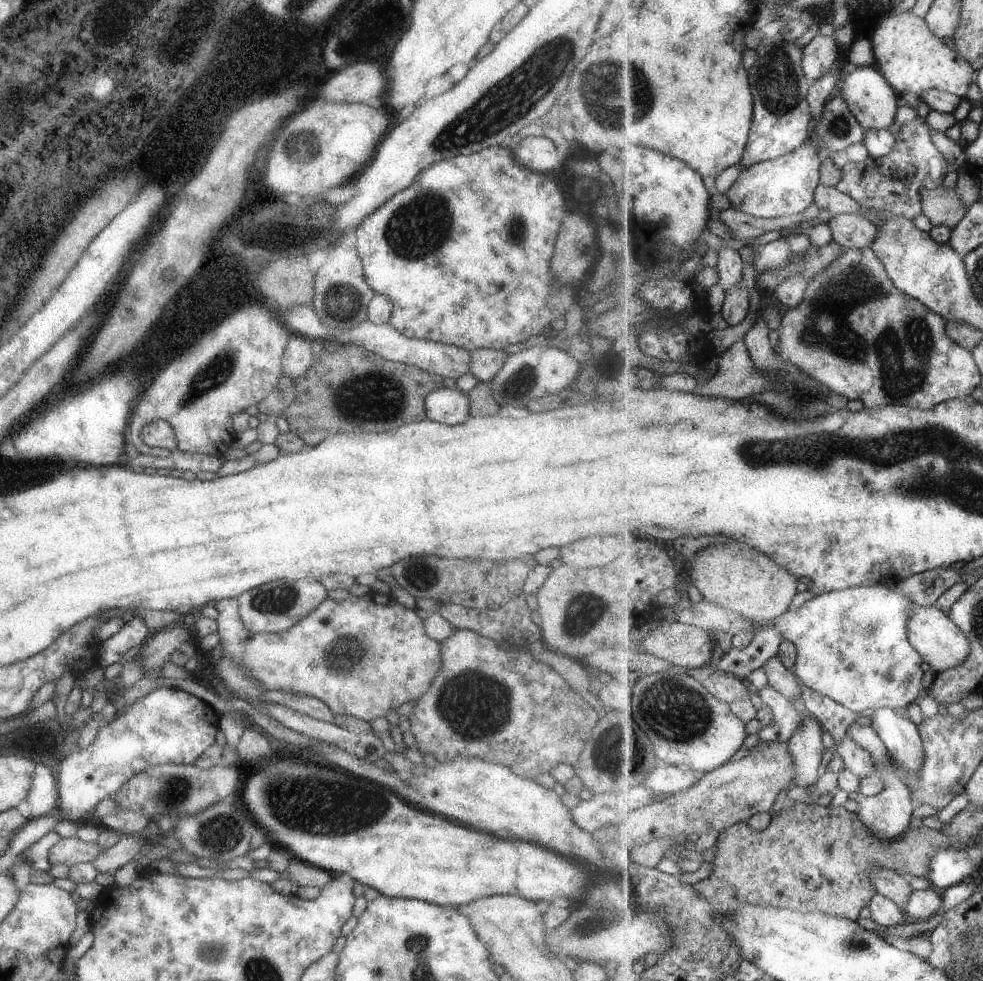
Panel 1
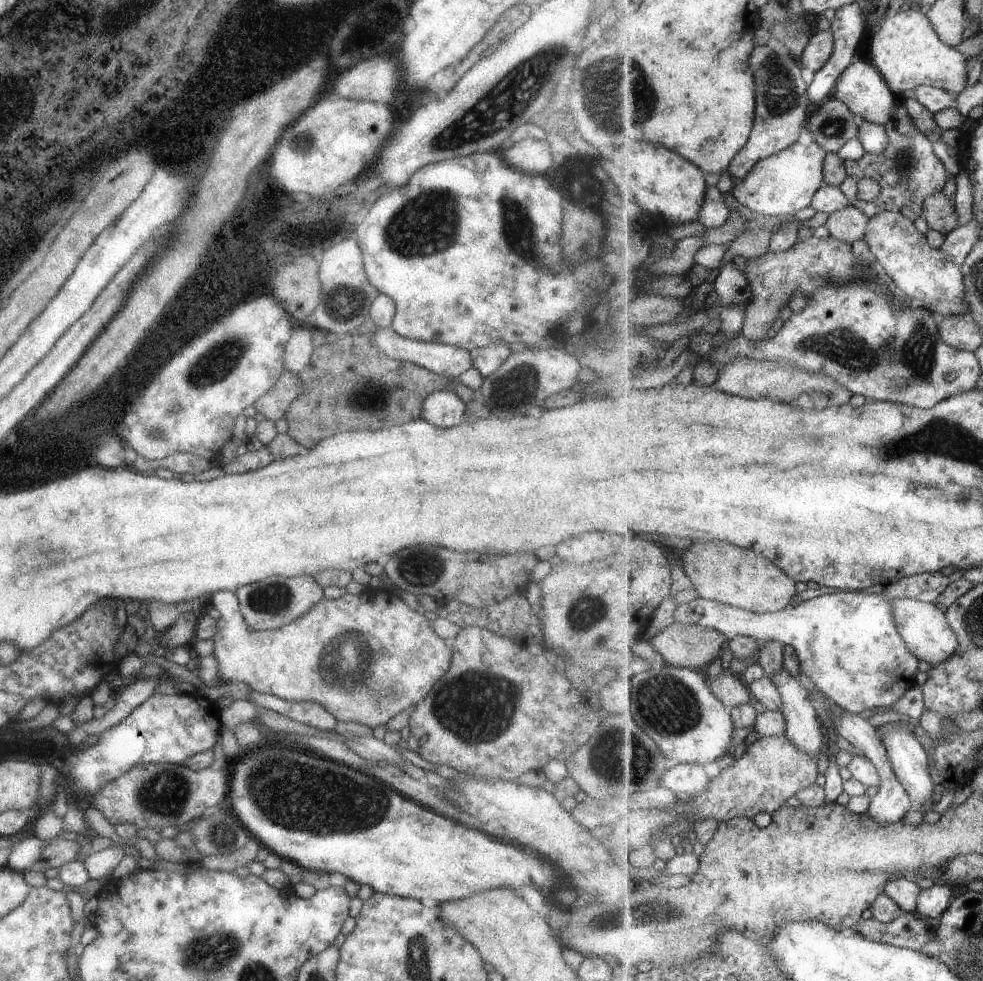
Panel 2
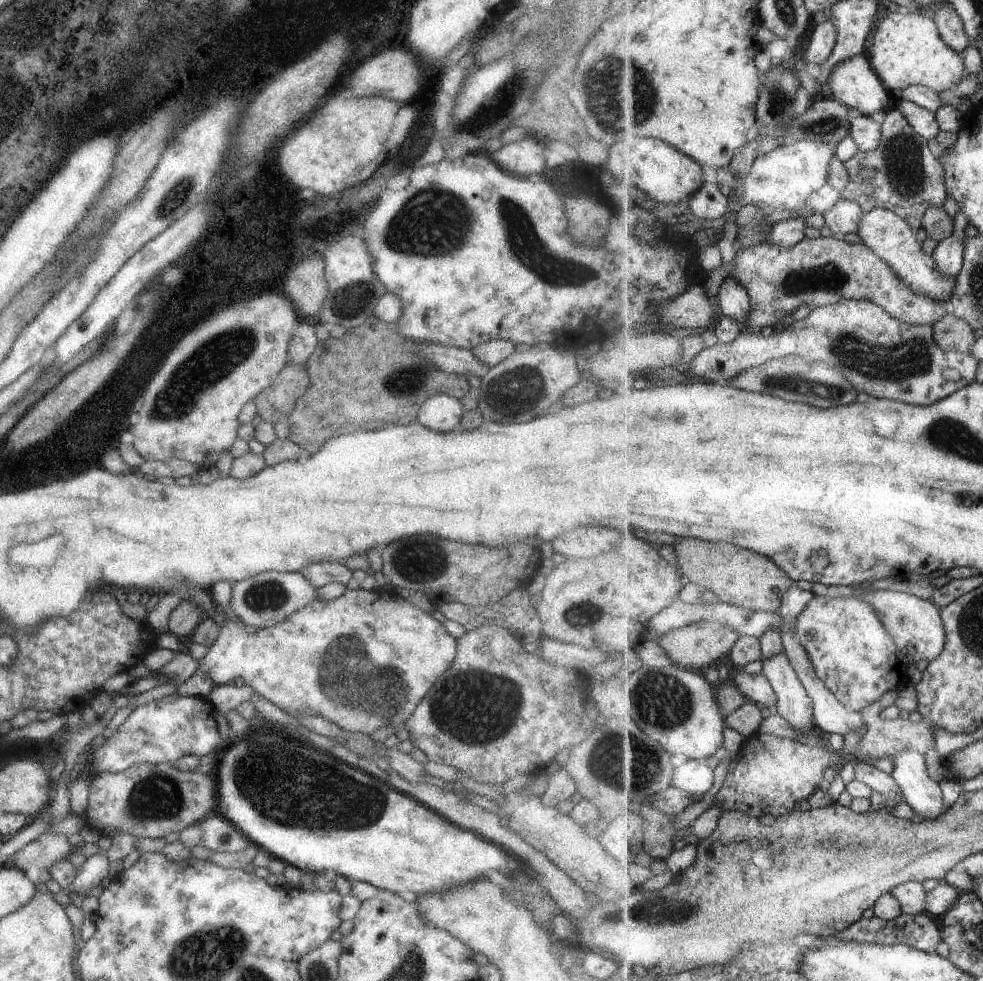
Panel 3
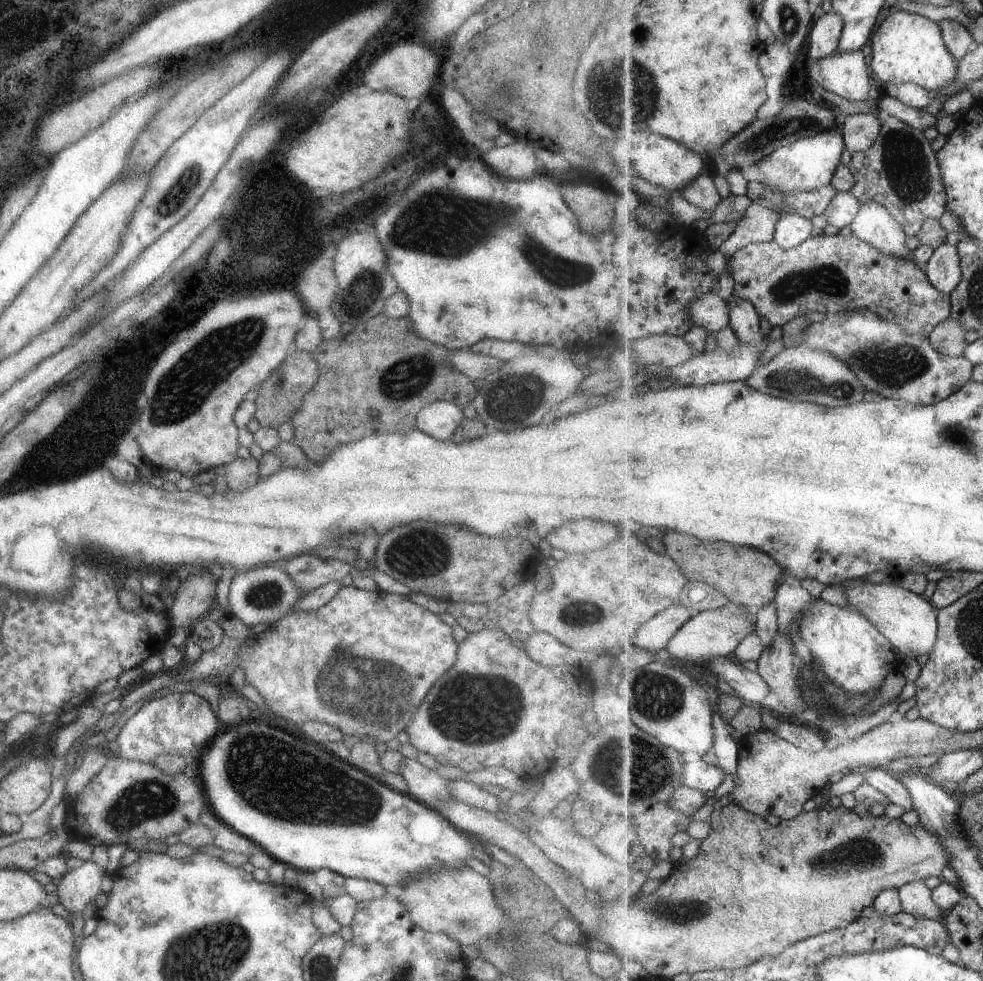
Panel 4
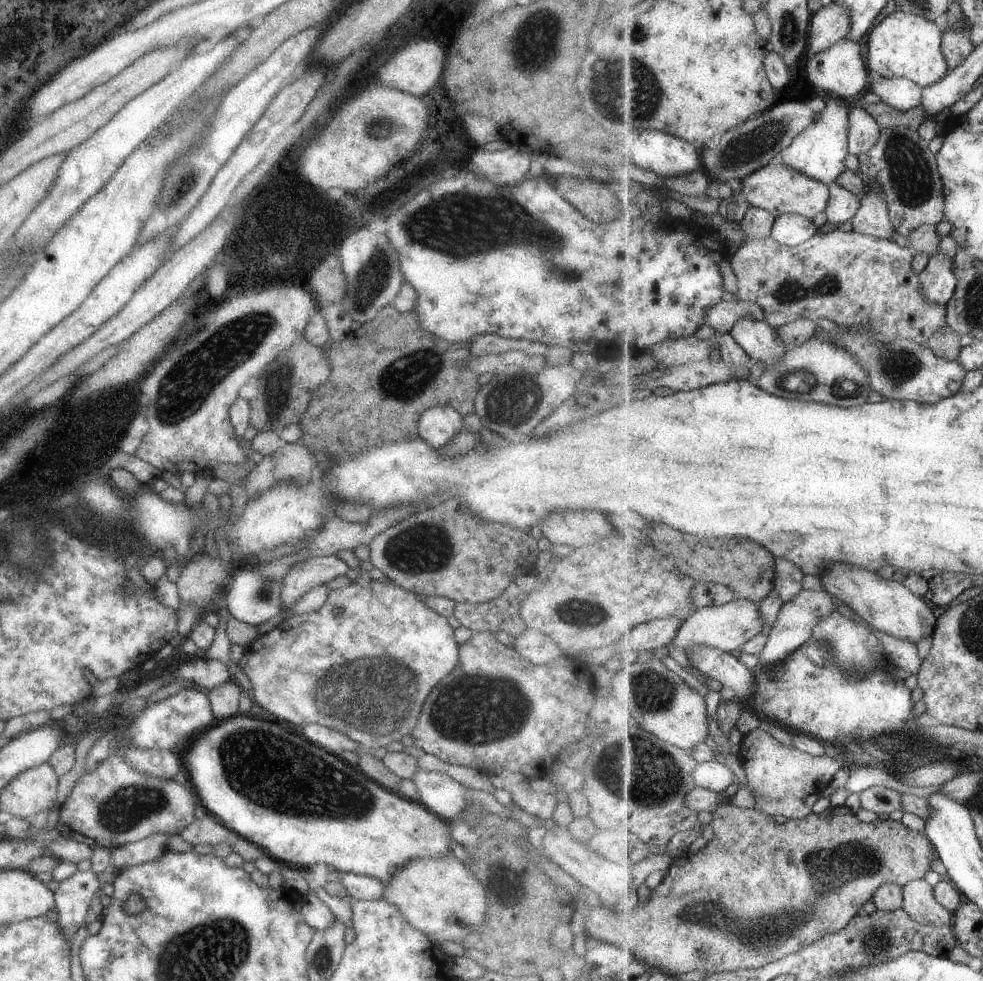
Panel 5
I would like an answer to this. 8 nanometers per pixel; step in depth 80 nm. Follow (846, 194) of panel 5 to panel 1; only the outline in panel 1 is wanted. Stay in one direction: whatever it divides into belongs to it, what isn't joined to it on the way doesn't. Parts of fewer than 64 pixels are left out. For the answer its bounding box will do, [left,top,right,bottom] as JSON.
[829,214,879,249]

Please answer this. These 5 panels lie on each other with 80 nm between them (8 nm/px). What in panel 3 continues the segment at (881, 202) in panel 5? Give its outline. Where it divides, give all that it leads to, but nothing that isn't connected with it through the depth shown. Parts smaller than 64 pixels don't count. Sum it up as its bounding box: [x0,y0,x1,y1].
[857,207,956,299]

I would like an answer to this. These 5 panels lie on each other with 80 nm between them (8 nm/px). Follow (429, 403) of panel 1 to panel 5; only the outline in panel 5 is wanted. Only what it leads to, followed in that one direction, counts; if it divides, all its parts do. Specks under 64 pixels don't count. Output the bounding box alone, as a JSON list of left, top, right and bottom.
[416,406,462,448]

